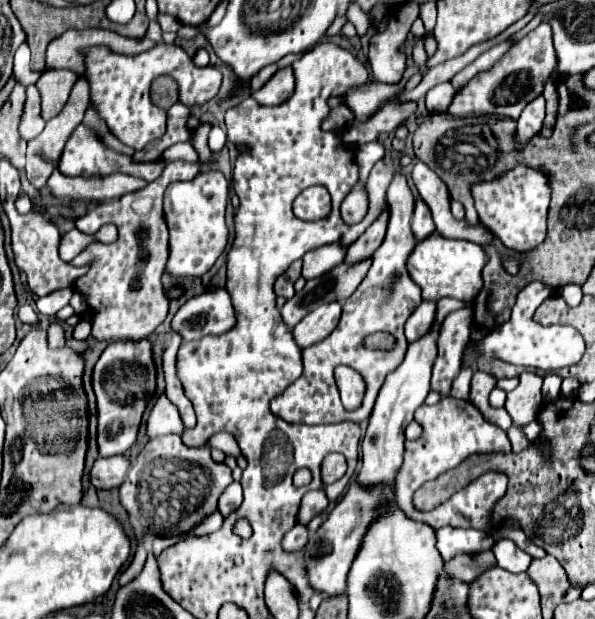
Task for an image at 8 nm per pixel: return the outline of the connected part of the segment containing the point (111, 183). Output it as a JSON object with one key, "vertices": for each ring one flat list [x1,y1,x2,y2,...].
{"vertices":[[58,169,48,179,50,193,58,199,96,199,106,201,138,191,146,185,144,179,136,179,124,173,112,173,110,177,66,177]]}

